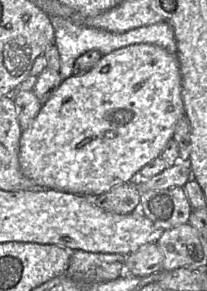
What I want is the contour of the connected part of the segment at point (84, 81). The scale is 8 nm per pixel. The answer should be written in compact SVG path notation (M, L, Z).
M142 43L125 46L102 55L98 63L87 73L80 76L72 75L61 83L51 98L42 105L39 114L30 126L22 131L19 149L20 167L26 177L44 189L97 198L116 186L138 180L140 170L160 157L167 143L173 139L176 125L184 116L182 78L177 56L153 44Z

